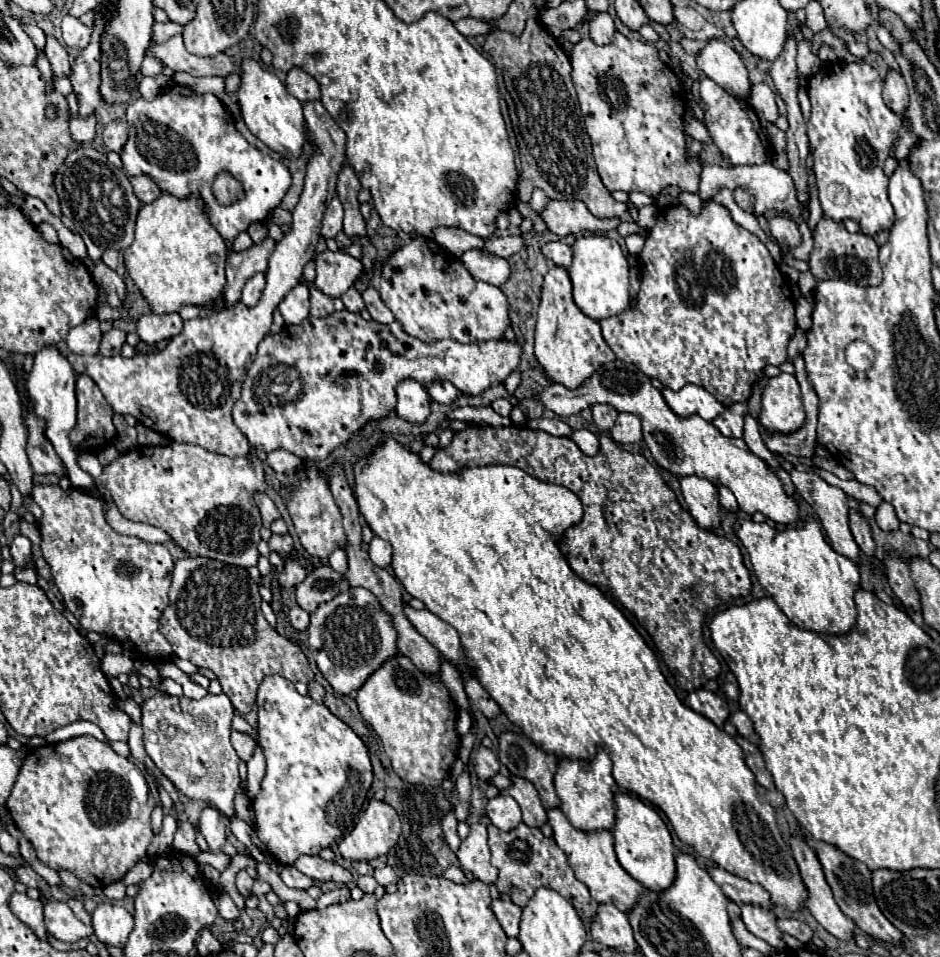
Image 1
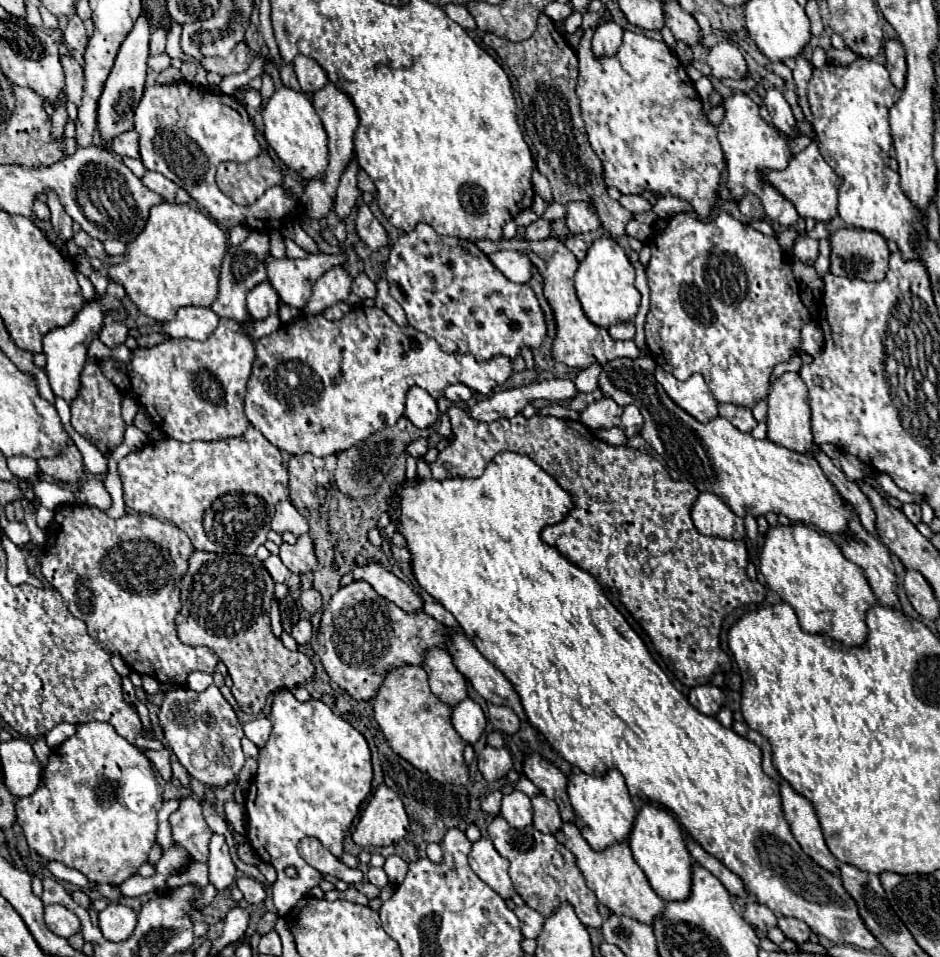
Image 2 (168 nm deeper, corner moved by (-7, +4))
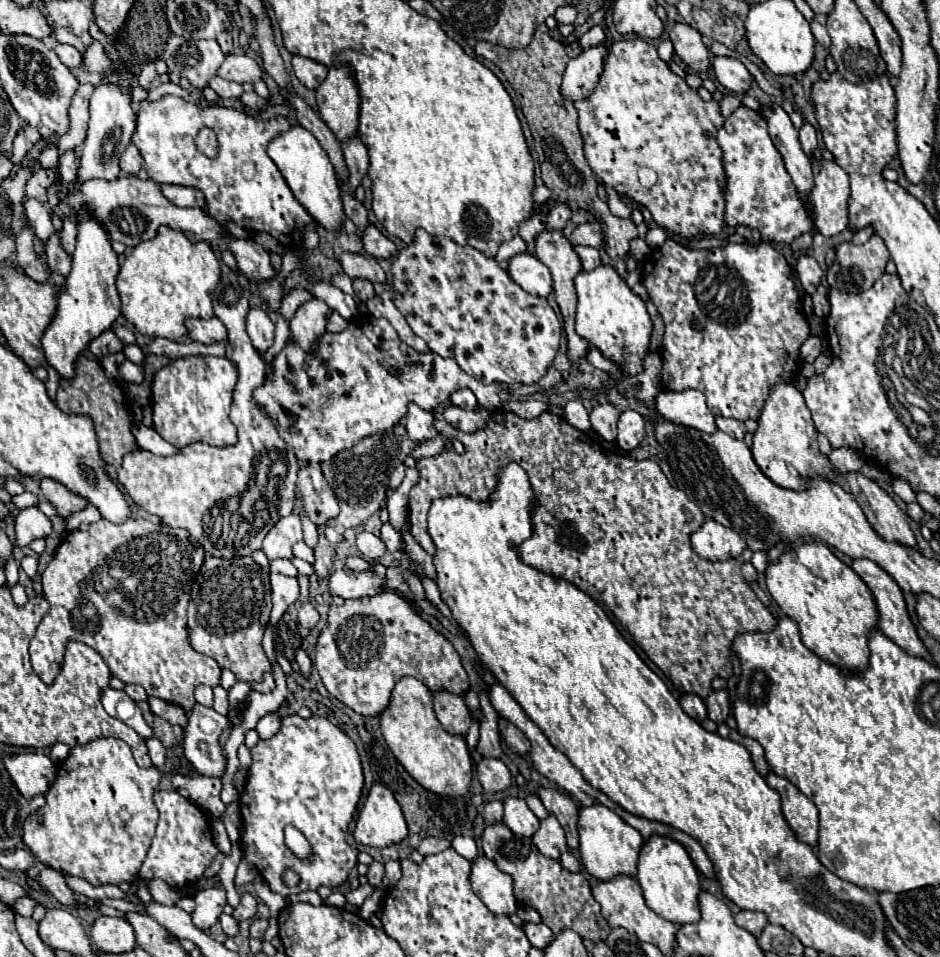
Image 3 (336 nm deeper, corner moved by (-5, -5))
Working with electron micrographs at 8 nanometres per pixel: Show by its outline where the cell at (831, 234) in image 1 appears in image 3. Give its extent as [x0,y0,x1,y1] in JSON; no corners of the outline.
[826,235,890,293]

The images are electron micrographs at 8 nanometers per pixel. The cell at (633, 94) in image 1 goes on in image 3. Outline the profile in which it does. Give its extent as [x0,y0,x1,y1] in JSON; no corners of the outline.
[574,39,726,239]

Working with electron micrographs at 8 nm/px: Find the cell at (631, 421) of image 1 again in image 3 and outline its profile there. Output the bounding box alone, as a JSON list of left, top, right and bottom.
[616,409,646,451]

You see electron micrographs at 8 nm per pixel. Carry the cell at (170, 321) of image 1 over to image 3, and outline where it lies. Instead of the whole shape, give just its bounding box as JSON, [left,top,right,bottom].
[186,317,228,343]

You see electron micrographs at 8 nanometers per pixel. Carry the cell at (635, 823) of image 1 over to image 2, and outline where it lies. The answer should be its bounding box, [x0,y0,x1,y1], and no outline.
[628,802,692,902]

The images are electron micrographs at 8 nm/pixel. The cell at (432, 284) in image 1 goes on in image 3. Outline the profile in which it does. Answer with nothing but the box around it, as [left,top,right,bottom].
[392,229,562,383]

